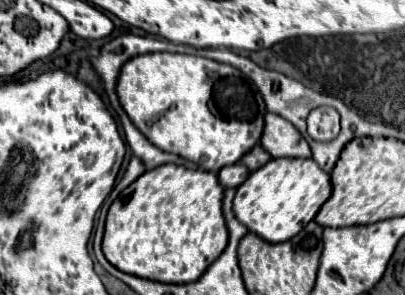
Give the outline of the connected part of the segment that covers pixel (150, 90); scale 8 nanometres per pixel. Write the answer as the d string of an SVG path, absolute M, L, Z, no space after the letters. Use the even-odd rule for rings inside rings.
M155 52L129 60L117 82L119 102L131 116L133 124L161 150L179 154L199 164L201 170L217 172L219 168L237 164L255 144L259 144L265 128L265 104L259 90L237 68L201 56Z

